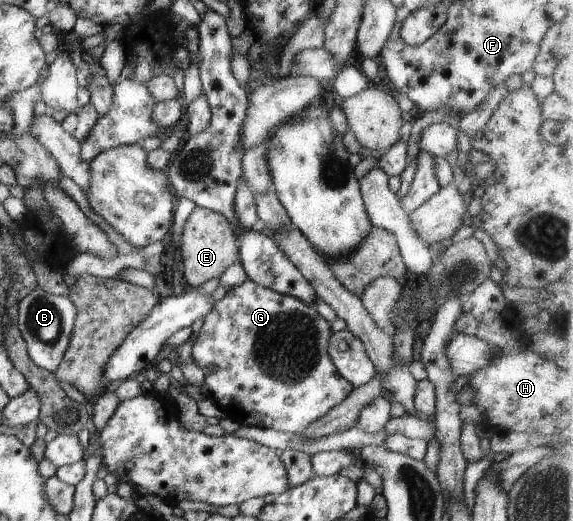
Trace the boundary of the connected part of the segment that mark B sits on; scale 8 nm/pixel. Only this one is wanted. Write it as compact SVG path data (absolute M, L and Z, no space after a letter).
M39 286L21 299L18 304L17 326L27 343L28 355L39 368L53 373L61 364L70 341L76 314L75 305L69 297L52 295Z

